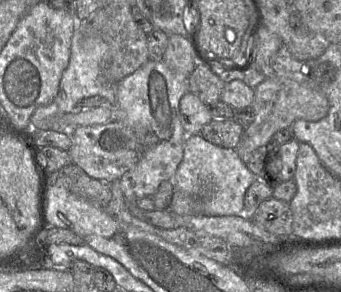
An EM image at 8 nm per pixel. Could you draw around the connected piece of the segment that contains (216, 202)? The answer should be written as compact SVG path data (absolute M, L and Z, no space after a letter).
M187 135L183 158L170 180L174 191L184 192L200 200L207 216L231 216L244 213L244 197L255 175L240 158L235 148L217 146L200 135Z

